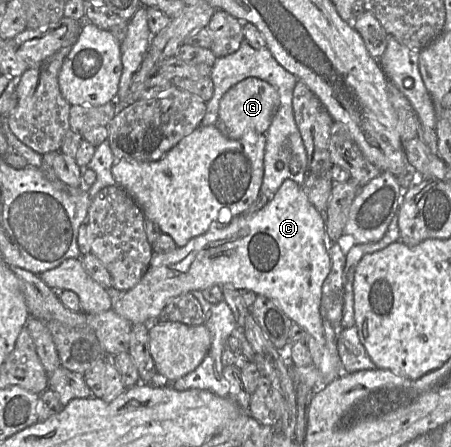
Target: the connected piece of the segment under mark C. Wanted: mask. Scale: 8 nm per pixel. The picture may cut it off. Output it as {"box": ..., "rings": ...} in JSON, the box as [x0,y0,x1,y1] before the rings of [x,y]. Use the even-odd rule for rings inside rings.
{"box":[112,179,333,373],"rings":[[[286,179],[274,197],[252,216],[234,217],[222,228],[212,229],[189,240],[183,247],[164,254],[153,254],[150,265],[142,279],[125,292],[112,309],[132,324],[150,325],[156,321],[163,308],[173,298],[193,290],[210,286],[231,284],[237,290],[248,289],[275,302],[283,312],[306,332],[306,345],[312,361],[321,373],[333,370],[332,358],[323,334],[320,304],[322,286],[331,270],[331,258],[325,248],[325,221],[323,215],[309,201],[303,187],[292,179]]]}

